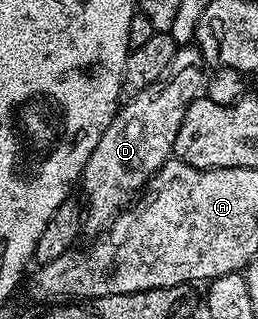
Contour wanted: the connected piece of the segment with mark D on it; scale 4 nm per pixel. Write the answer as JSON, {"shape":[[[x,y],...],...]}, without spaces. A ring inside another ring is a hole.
{"shape":[[[193,44],[178,45],[167,72],[155,84],[136,91],[130,97],[133,99],[118,109],[103,136],[99,136],[99,144],[95,144],[95,152],[91,152],[79,179],[79,186],[85,189],[83,226],[88,233],[90,230],[97,236],[108,231],[122,210],[149,185],[155,172],[174,157],[175,136],[179,136],[188,106],[206,93],[206,81],[207,63],[201,51]]]}

